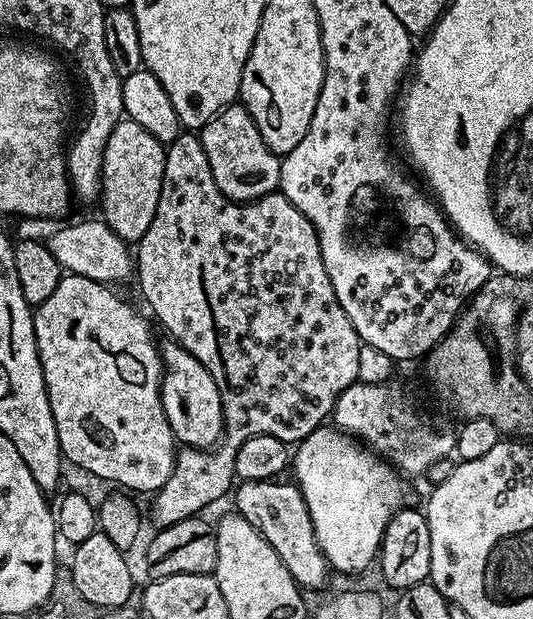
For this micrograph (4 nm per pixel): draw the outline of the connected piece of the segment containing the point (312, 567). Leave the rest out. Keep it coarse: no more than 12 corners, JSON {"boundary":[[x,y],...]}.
{"boundary":[[286,478],[245,480],[237,511],[303,589],[326,580],[308,502]]}

